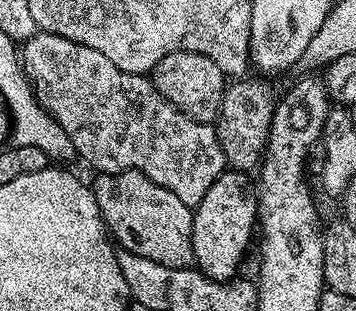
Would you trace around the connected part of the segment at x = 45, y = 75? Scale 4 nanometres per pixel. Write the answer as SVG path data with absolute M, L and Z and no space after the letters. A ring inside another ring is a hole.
M37 30L29 40L22 44L22 63L24 75L36 94L36 100L62 126L66 138L74 142L74 150L79 159L84 159L97 173L131 170L146 174L158 186L166 186L170 194L178 194L186 206L195 209L206 198L206 190L226 171L226 161L222 146L216 137L212 124L203 124L175 108L169 100L162 98L147 75L139 72L118 70L110 58L70 42L58 34Z

